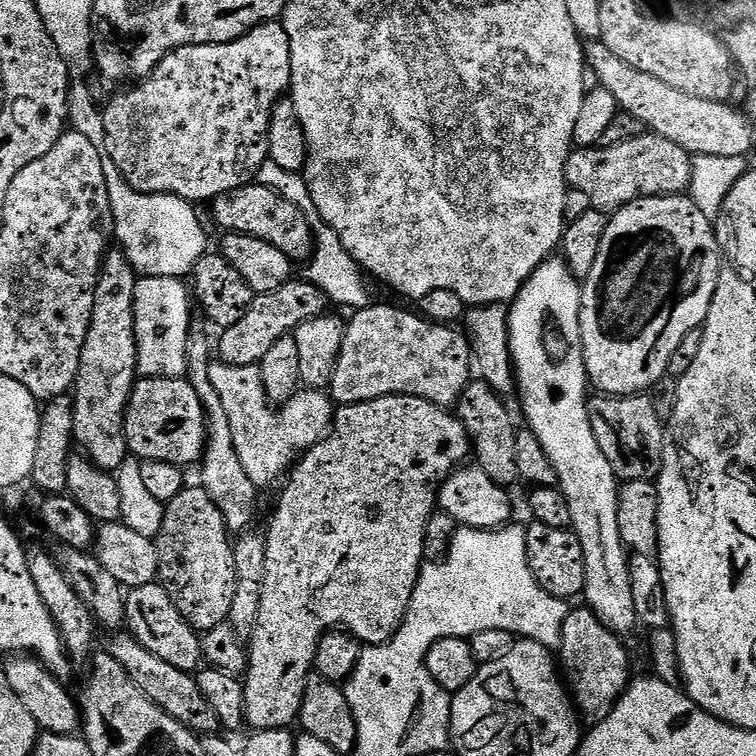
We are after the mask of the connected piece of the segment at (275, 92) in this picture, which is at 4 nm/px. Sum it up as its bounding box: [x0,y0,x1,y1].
[103,22,291,202]

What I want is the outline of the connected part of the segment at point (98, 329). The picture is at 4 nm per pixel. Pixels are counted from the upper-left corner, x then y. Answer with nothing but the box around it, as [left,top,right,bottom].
[70,250,138,458]

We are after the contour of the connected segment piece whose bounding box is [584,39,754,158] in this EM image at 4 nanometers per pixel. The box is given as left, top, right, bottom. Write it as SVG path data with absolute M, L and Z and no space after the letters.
M589 39L584 44L584 62L587 71L596 75L595 83L614 94L620 112L628 112L638 118L647 131L670 138L670 142L682 146L682 150L691 152L693 157L738 158L749 155L753 121L741 111L735 112L731 103L682 94L682 90L674 90L674 86L666 86L666 82L650 74L642 74L642 70L634 70L634 66L622 62L622 58L618 58L618 54L599 39Z

